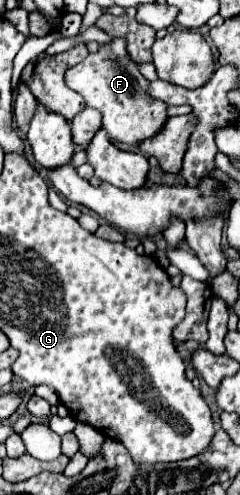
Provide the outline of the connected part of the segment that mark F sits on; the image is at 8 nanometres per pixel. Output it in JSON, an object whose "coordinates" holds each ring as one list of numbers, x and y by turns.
{"coordinates":[[114,38,108,46,100,46,96,54,90,54,84,62,72,66,66,72,66,84,78,92,90,108,102,112,102,128,116,142,138,146,140,142,154,138,168,120,164,102,148,102,148,80,138,72,132,58,124,48,124,40]]}

